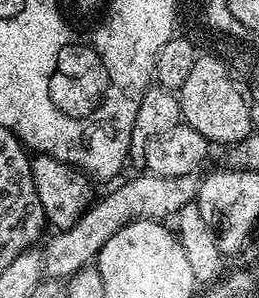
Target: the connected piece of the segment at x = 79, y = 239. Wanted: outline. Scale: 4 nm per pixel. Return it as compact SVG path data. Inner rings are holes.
M151 172L145 175L136 176L102 200L97 199L74 225L54 234L42 252L44 274L49 279L71 279L78 271L91 265L106 241L122 228L131 223L177 217L182 207L191 205L199 197L201 179L197 173L176 177L158 177Z

